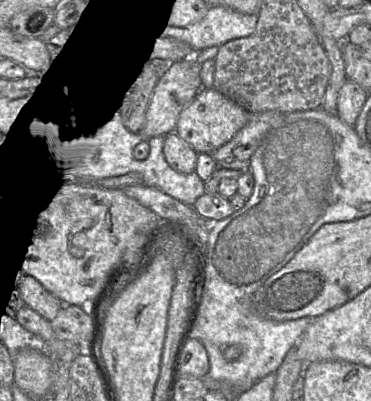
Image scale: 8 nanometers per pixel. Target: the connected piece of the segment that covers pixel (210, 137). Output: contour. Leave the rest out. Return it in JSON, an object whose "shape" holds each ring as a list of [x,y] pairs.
{"shape":[[[201,88],[194,99],[181,111],[175,133],[198,154],[211,153],[225,143],[247,123],[249,115],[244,108],[214,88]]]}

